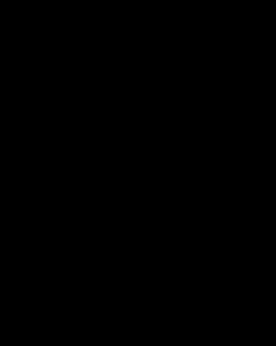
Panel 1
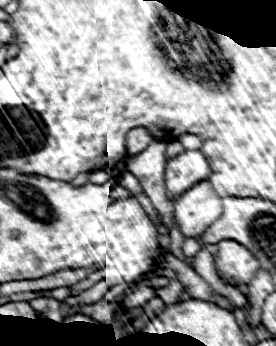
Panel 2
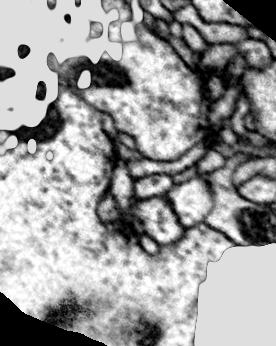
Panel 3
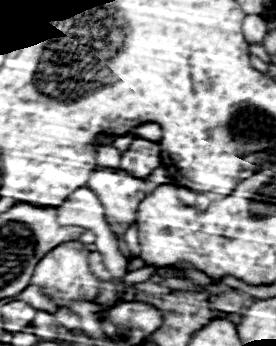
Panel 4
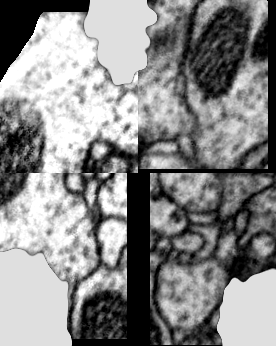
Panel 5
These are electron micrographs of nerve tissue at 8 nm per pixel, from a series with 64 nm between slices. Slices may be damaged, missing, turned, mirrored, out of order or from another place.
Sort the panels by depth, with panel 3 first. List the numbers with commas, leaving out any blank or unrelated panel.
3, 2, 4, 5

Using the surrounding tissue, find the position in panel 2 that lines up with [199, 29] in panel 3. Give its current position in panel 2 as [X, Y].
[84, 309]

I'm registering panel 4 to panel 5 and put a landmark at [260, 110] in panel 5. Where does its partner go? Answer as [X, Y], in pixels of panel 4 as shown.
[269, 255]

